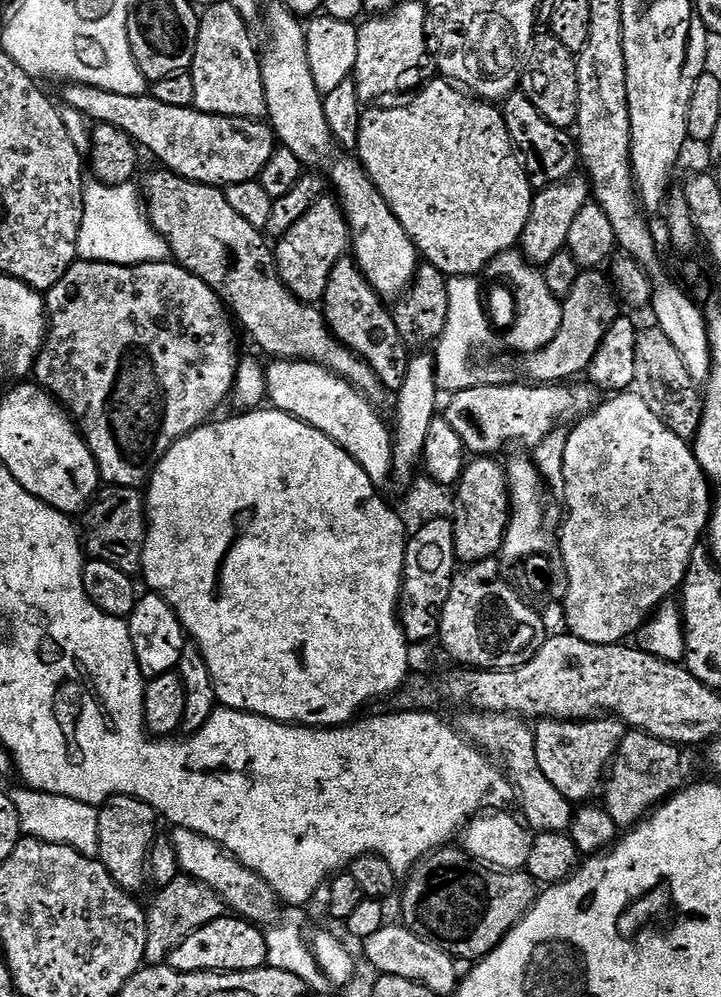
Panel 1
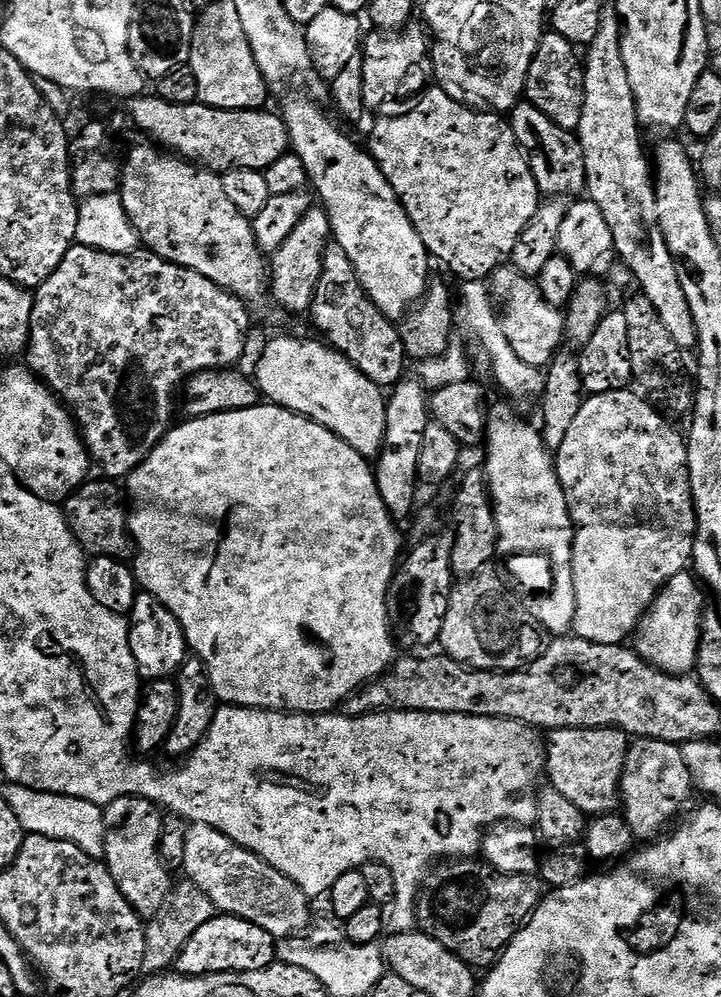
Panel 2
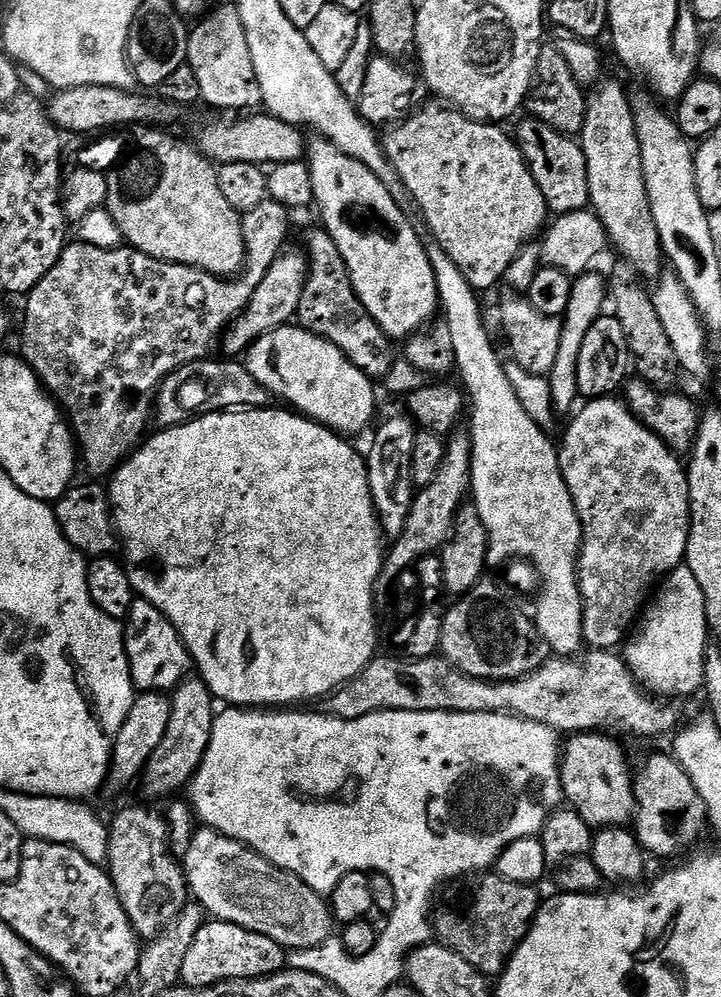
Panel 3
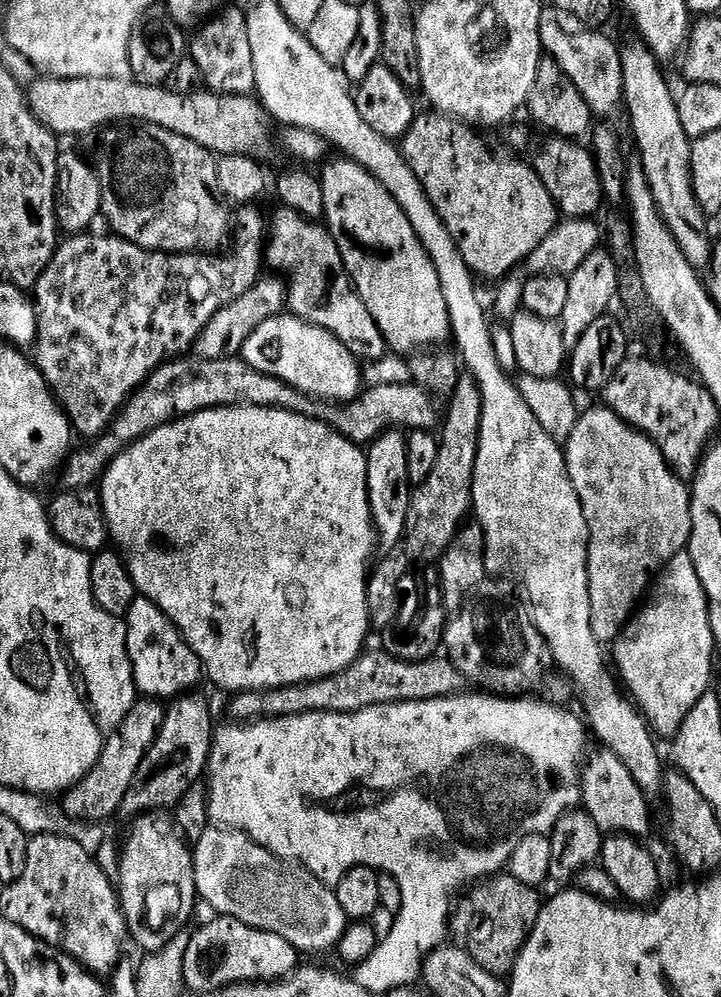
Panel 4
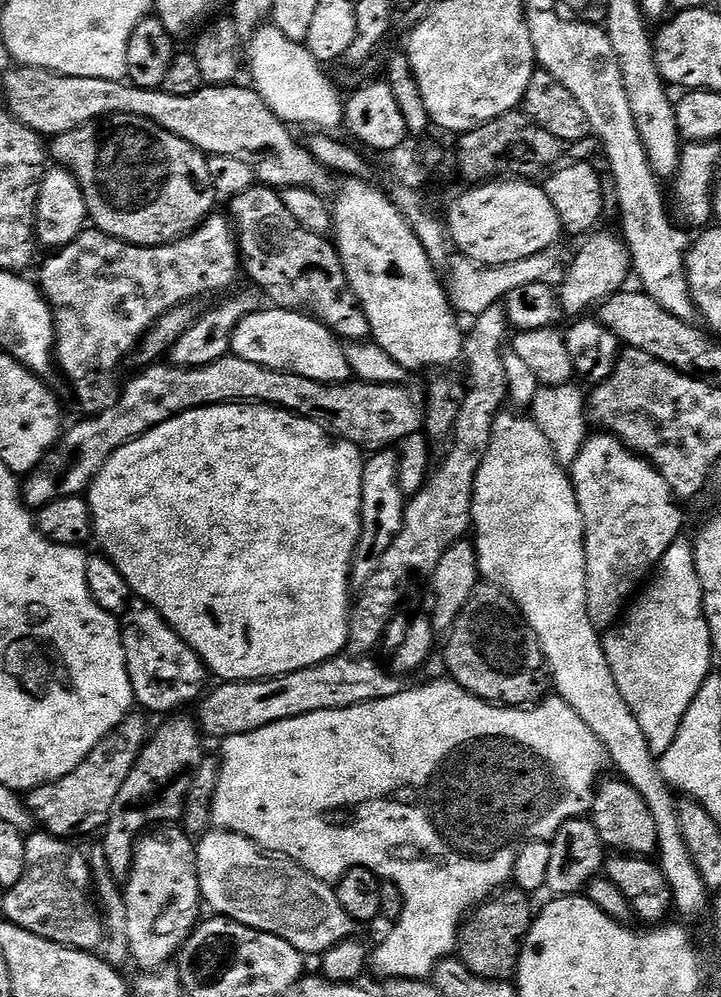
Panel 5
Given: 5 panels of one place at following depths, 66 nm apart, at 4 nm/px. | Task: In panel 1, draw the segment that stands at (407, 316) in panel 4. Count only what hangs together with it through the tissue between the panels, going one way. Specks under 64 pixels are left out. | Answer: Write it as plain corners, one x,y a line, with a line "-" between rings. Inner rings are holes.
282,2
271,4
269,3
266,8
266,20
268,16
268,32
272,35
272,40
269,42
268,48
263,49
260,58
262,86
266,94
266,106
268,107
266,120
272,131
275,132
277,141
283,147
288,148
290,154
294,154
294,158
300,160
301,165
324,164
332,156
334,141
330,134
330,126
326,122
323,95
314,86
314,74
310,74
310,62
308,61
306,38
304,37
306,28
301,17
291,12
-
340,154
336,161
332,164
332,180
330,176
330,184
336,187
334,191
335,199
340,201
340,207
344,209
344,219
347,220
350,229
350,252
356,261
356,265
363,269
364,276
367,277
372,289
374,289
381,298
386,302
395,302
400,299
401,295
408,291
412,287
412,280
416,277
416,269
418,267
418,253
416,250
416,243
410,238
410,234
406,234
406,230
402,230
402,222
398,222
398,218
394,218
394,214
390,210
390,206
386,202
386,198
382,198
382,194
374,186
374,182
368,177
368,172
364,169
364,165
360,163
359,159
352,154

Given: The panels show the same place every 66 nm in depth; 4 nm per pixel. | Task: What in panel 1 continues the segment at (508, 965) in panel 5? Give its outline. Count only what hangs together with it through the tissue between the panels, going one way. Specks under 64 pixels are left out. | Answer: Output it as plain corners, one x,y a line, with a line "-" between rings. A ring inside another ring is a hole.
456,846
435,849
415,864
400,900
403,923
461,961
479,962
489,956
536,904
538,885
528,871
506,872
491,867

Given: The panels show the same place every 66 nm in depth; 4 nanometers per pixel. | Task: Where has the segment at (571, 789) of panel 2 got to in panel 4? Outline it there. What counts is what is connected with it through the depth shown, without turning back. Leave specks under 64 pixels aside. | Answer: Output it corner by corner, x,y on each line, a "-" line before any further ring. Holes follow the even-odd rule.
605,747
599,749
583,761
580,773
580,799
583,811
600,827
605,834
644,838
652,828
652,816
648,813
649,797
630,778
626,766
622,766
618,756

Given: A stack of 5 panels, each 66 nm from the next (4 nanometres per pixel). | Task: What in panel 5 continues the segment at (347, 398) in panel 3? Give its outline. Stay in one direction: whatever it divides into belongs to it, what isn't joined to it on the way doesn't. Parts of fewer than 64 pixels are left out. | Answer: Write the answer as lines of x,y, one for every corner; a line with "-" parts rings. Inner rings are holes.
283,306
265,307
247,316
232,336
231,351
263,368
289,372
318,384
342,384
353,375
345,345
319,320

